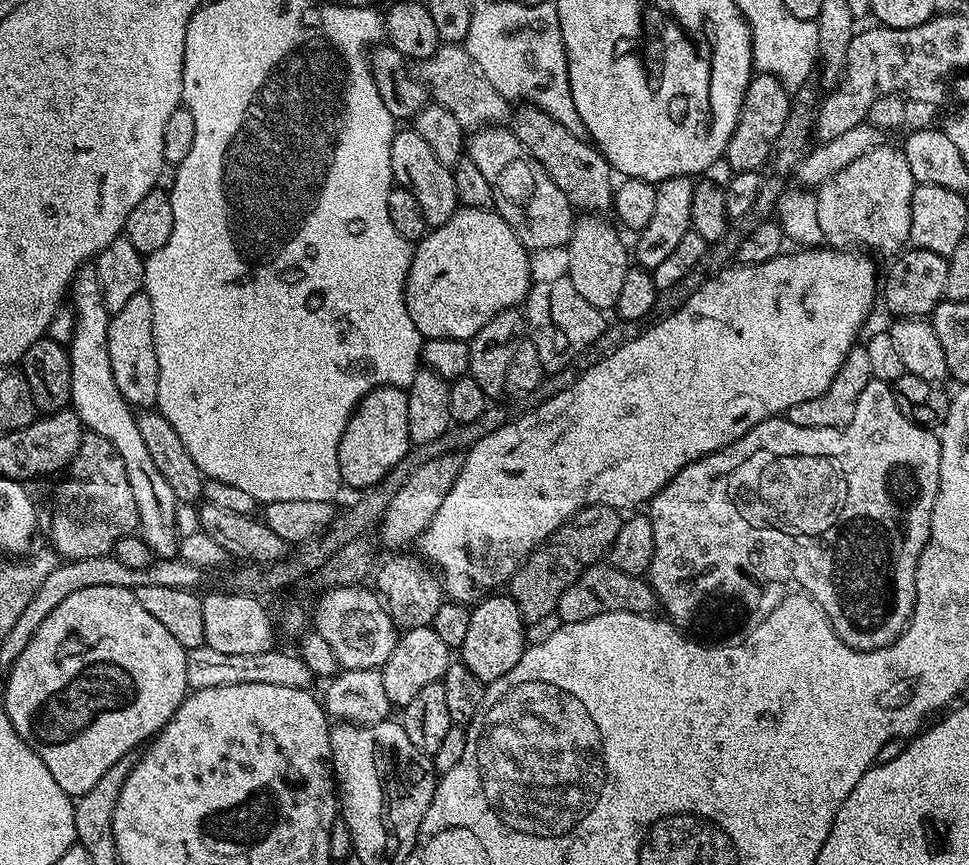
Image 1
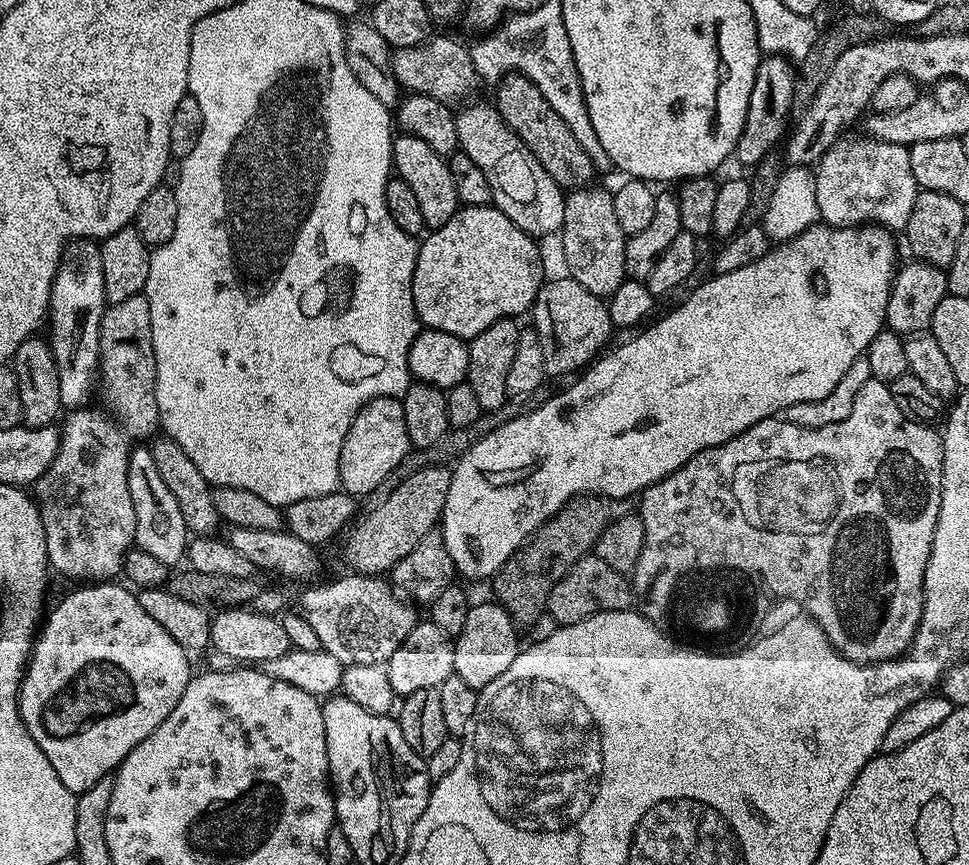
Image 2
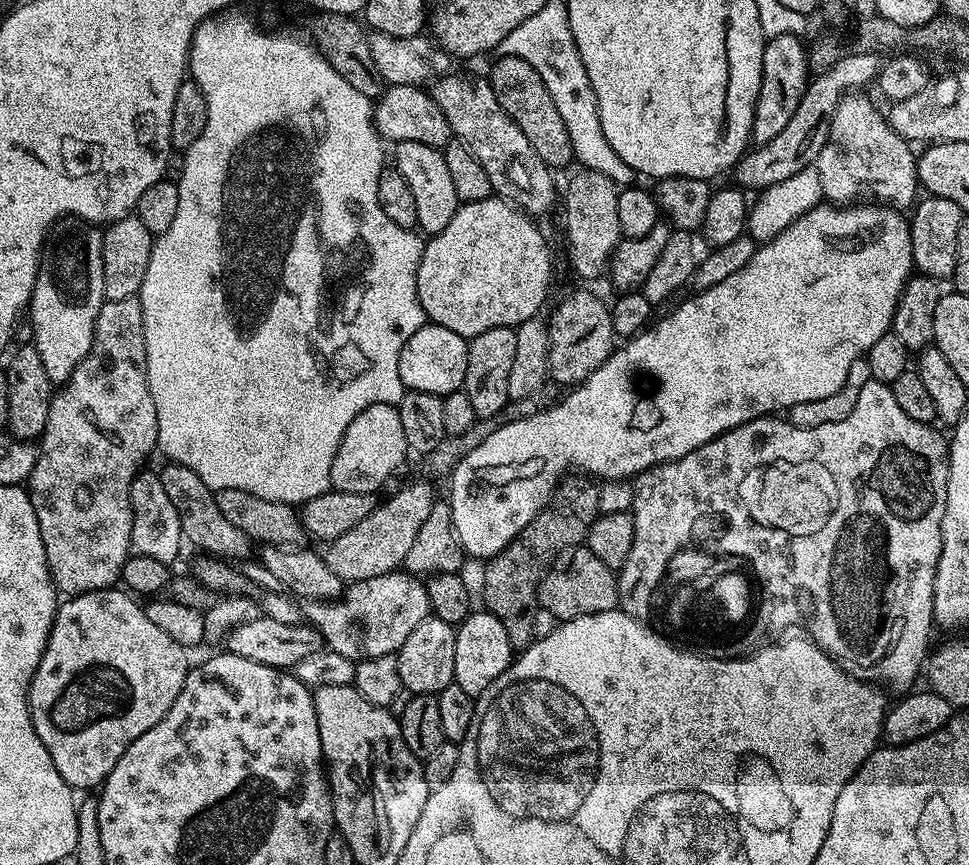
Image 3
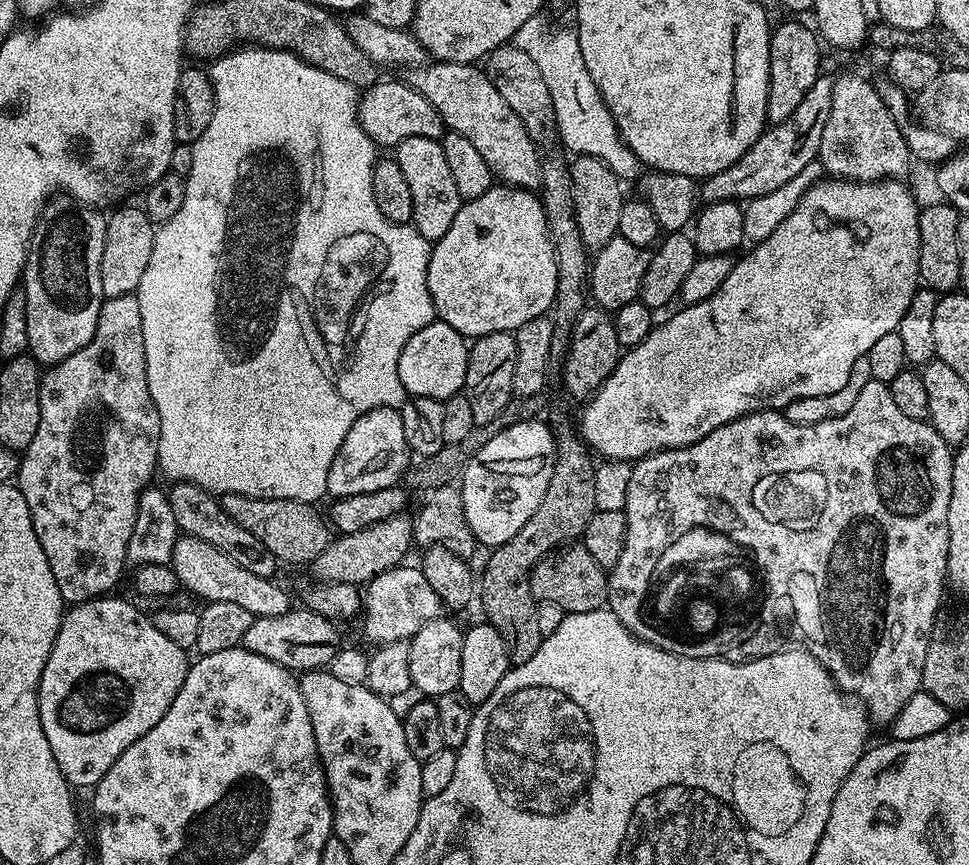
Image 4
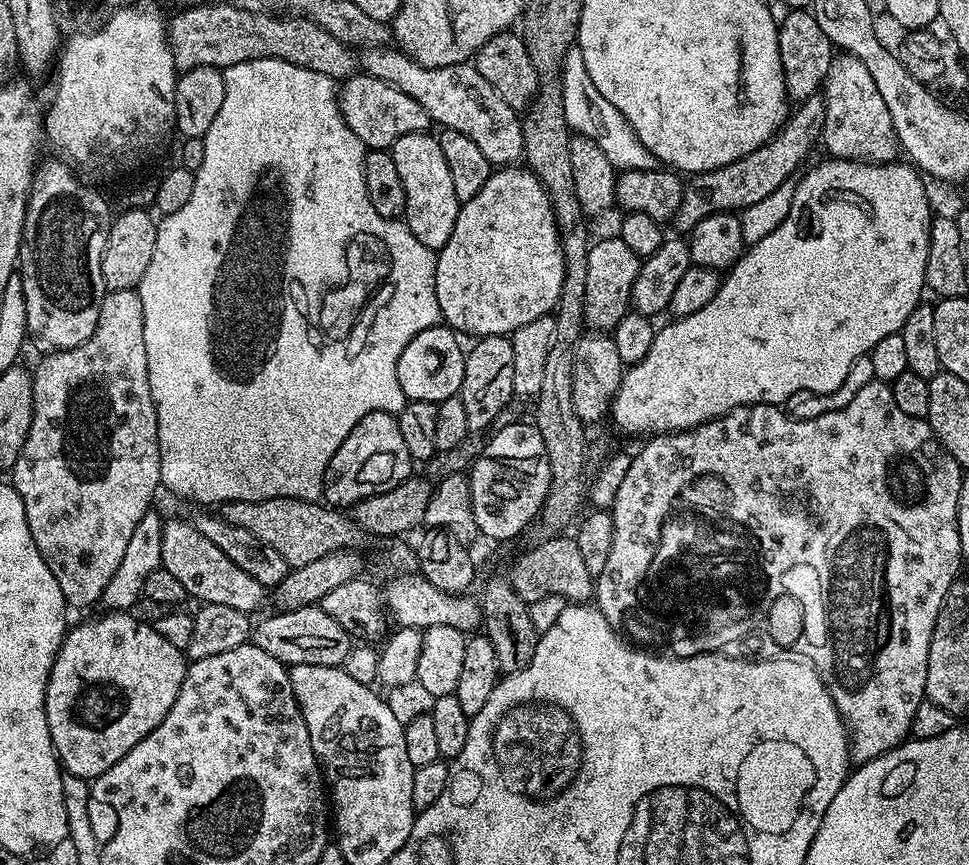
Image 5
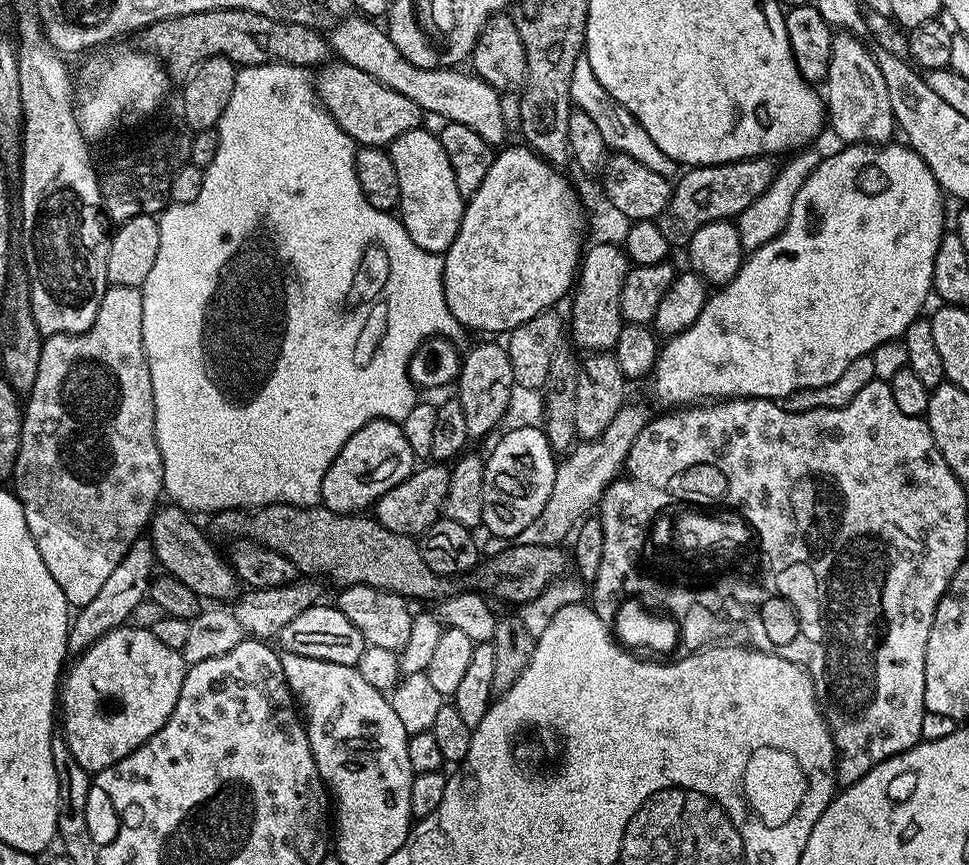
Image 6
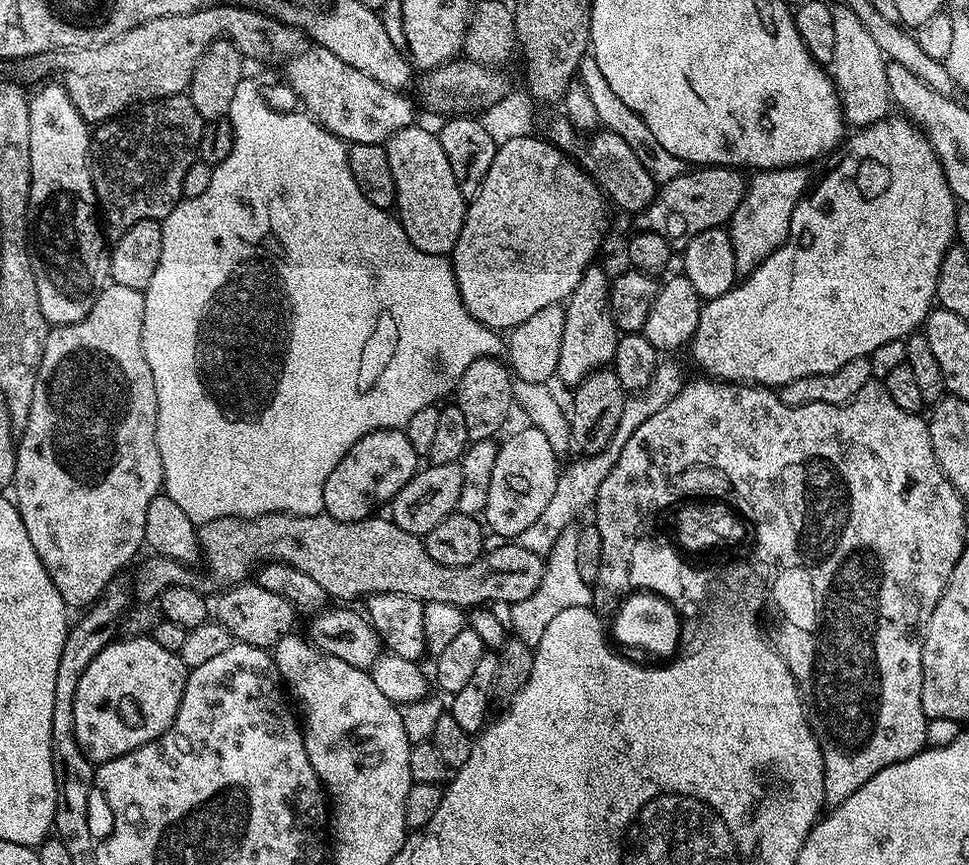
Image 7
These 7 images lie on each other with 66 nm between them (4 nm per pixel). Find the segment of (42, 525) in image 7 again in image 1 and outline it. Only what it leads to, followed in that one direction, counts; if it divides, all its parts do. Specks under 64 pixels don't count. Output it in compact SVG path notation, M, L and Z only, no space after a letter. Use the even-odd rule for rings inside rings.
M141 290L122 306L122 310L115 313L108 321L108 349L110 350L110 366L114 370L114 382L129 404L140 410L153 407L158 398L158 358L154 350L154 310L150 306L150 298ZM85 435L64 478L52 500L50 544L57 556L65 561L107 556L118 541L139 529L138 506L134 506L134 494L126 478L126 466L122 466L118 450L114 450L106 438Z

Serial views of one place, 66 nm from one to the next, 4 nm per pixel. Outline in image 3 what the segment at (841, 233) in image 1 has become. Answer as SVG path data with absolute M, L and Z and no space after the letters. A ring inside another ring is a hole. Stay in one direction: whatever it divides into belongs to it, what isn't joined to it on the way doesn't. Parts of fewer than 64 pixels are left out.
M850 94L841 100L830 122L826 146L822 146L816 159L814 166L822 178L823 199L836 206L875 202L897 210L911 209L918 193L917 153L912 153L913 145L888 125L885 113L860 95L864 94Z

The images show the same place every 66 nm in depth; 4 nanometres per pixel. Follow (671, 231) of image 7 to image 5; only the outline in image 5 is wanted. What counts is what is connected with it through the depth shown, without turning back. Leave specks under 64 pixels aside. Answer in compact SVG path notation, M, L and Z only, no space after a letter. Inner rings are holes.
M814 95L797 108L800 109L797 112L795 109L784 121L783 128L772 139L758 146L758 150L721 168L697 172L685 183L684 197L674 217L674 225L680 231L677 233L691 233L692 228L698 226L702 218L710 218L710 214L743 212L745 208L754 206L754 202L767 198L772 191L778 190L778 186L782 186L782 182L793 179L801 171L800 163L811 154L815 144L817 147L824 131L824 97Z

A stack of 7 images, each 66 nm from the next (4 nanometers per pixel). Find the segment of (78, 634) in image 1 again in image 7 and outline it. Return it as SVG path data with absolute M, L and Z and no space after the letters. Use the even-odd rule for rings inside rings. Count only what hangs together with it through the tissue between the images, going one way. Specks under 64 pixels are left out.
M151 636L117 638L86 666L74 694L74 734L82 754L99 766L157 740L180 713L189 669L179 655L162 650Z

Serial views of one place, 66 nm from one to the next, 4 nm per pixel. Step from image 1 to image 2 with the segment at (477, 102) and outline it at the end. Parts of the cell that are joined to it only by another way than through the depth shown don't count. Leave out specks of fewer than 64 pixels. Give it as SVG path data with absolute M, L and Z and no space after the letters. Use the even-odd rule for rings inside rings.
M429 35L418 46L395 49L390 56L392 73L401 89L418 96L429 96L443 104L455 105L455 100L467 101L478 85L472 53L452 36Z

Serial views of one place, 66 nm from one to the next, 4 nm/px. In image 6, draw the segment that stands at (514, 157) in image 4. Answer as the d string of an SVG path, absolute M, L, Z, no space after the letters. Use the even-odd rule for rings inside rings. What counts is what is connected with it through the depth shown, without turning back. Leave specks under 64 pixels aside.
M360 14L349 16L331 29L331 51L335 55L337 52L340 55L337 57L343 63L362 70L362 74L370 74L370 78L382 82L382 86L398 90L398 94L410 98L410 102L419 106L421 113L433 112L434 115L441 116L441 121L470 126L470 130L482 134L482 138L486 138L486 142L493 146L505 143L503 140L508 136L508 124L504 121L501 93L471 70L460 72L464 70L459 67L426 69L414 66L414 62L407 60L402 50L394 46L387 31L376 24L379 23L375 19Z

